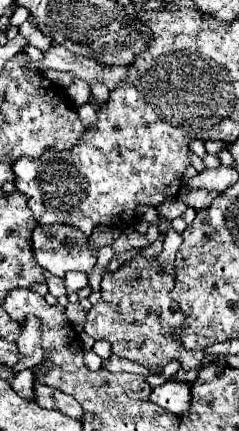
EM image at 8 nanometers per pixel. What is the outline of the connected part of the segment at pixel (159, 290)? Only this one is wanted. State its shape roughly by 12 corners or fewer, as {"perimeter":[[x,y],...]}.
{"perimeter":[[181,234],[105,274],[83,328],[151,370],[203,362],[173,338]]}

